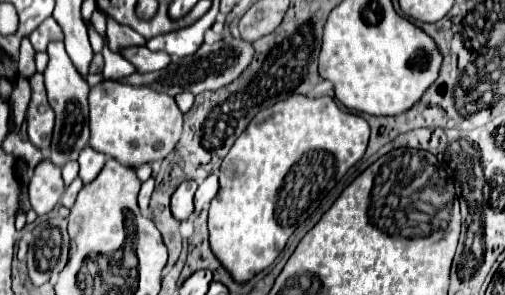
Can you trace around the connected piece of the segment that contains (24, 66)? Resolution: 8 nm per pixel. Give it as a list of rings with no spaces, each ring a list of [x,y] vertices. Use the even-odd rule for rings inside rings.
[[[25,37],[20,45],[18,72],[24,77],[30,78],[35,72],[34,56],[36,52],[31,45],[29,37]]]

